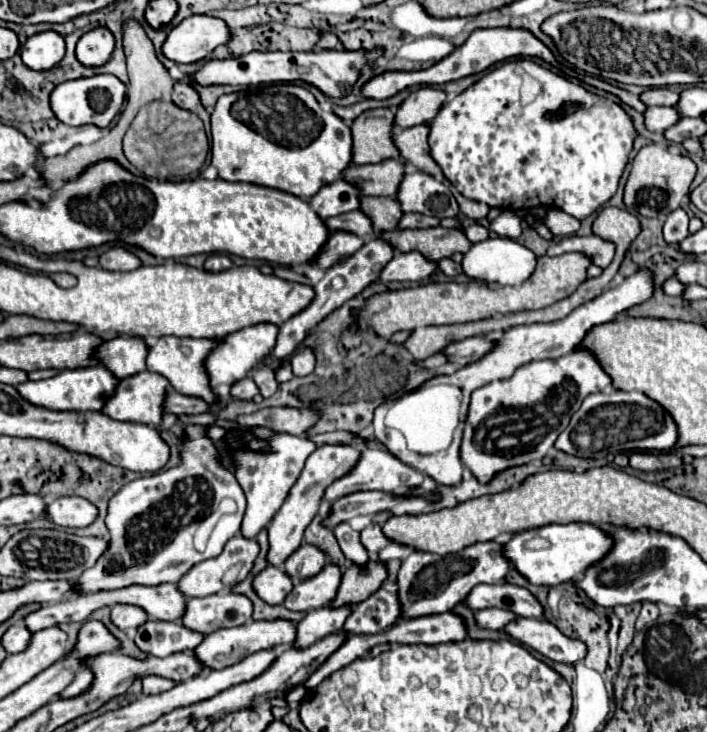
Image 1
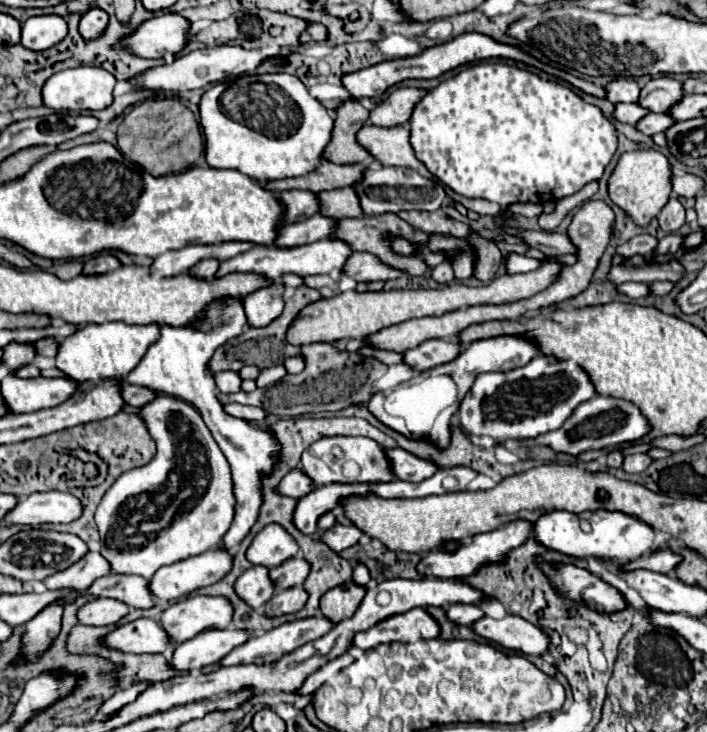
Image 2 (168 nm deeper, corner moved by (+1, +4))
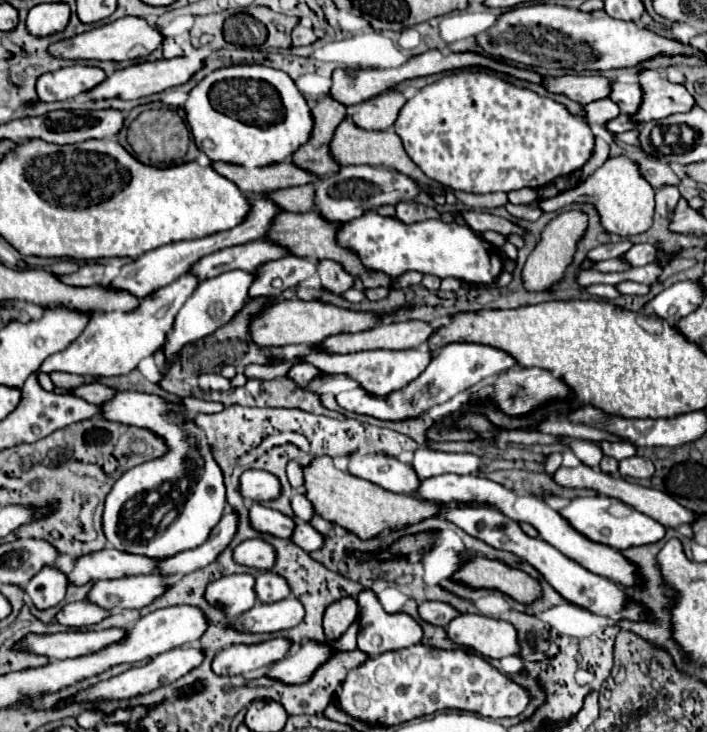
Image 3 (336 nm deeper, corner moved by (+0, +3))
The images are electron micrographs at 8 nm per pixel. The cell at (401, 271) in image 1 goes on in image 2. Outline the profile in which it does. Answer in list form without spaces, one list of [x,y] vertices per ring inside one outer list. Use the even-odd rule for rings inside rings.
[[[354,252],[350,260],[344,264],[344,274],[354,278],[356,282],[372,282],[372,280],[394,280],[400,278],[404,272],[384,264],[378,256],[368,252]]]

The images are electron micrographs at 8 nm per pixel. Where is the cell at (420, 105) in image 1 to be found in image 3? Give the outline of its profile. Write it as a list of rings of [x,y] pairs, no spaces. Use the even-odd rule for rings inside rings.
[[[385,91],[359,105],[359,111],[351,115],[353,123],[367,131],[387,129],[395,123],[399,109],[405,105],[405,97],[399,91]]]

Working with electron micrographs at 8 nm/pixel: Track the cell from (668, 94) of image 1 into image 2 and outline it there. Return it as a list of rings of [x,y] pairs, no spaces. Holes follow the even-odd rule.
[[[618,78],[606,86],[608,90],[608,100],[618,104],[618,102],[638,102],[640,98],[640,82],[632,78]]]

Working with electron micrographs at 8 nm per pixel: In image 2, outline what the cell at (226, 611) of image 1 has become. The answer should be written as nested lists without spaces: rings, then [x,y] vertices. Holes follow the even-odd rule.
[[[192,596],[192,598],[180,600],[180,602],[172,604],[168,610],[164,610],[160,624],[162,624],[162,628],[166,628],[166,632],[170,632],[170,640],[174,640],[174,644],[182,644],[206,628],[230,628],[232,618],[234,618],[234,606],[228,598],[224,598],[224,596]]]

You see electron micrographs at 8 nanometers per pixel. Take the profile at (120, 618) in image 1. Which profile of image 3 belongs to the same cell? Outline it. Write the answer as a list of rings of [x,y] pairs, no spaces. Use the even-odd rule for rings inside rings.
[[[77,601],[77,603],[65,605],[55,615],[55,621],[65,627],[89,627],[103,621],[103,617],[107,615],[109,613],[105,609],[99,609],[99,605],[91,605],[89,601]]]

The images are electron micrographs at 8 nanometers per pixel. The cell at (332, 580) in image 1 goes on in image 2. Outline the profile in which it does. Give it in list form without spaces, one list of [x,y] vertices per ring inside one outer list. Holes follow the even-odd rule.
[[[294,586],[288,590],[278,590],[270,604],[266,604],[266,614],[268,616],[282,616],[282,614],[292,614],[298,612],[304,604],[308,602],[308,592],[302,586]]]

